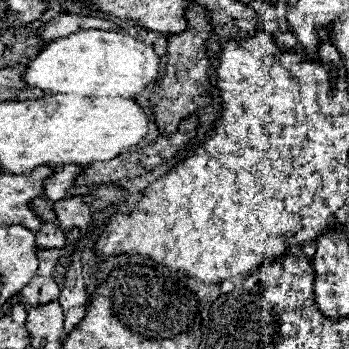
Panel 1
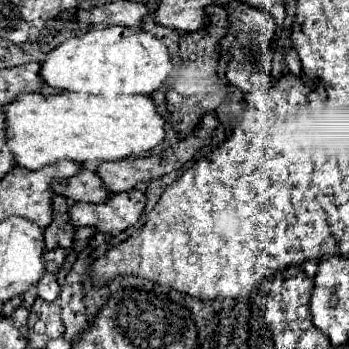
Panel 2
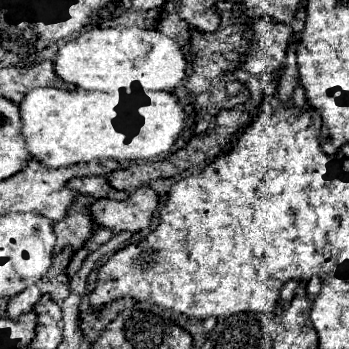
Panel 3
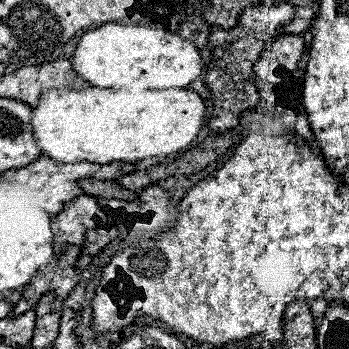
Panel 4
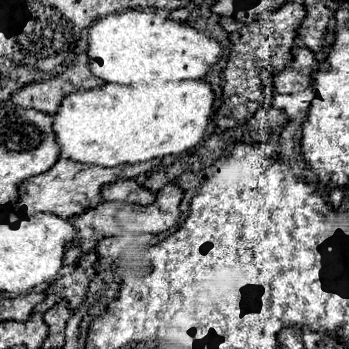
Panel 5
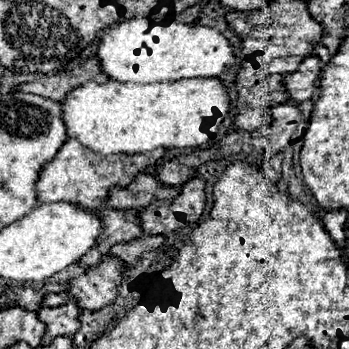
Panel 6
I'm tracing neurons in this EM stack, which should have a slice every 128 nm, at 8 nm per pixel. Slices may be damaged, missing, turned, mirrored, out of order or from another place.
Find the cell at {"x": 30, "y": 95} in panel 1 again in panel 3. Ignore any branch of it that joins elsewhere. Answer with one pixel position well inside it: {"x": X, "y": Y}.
{"x": 14, "y": 84}

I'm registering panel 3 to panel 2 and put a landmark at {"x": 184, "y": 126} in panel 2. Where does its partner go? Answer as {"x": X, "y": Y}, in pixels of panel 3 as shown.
{"x": 184, "y": 126}

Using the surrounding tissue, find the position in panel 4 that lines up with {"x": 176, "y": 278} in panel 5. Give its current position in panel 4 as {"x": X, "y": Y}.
{"x": 184, "y": 281}

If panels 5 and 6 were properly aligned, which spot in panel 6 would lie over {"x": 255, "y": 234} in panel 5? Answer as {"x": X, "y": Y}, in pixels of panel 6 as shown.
{"x": 268, "y": 232}

